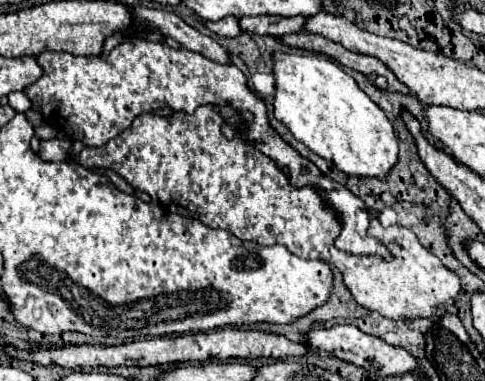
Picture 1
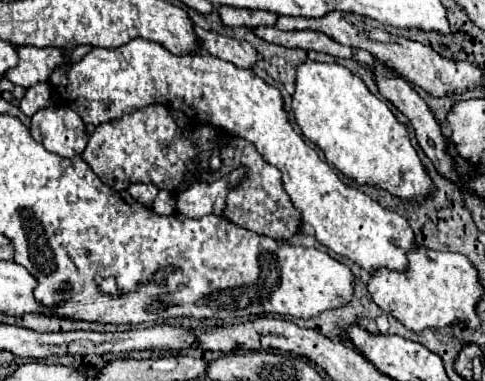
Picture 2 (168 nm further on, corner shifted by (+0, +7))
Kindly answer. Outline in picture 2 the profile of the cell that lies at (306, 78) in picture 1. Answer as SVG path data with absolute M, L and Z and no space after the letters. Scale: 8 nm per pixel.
M303 60L295 68L295 92L291 96L291 110L303 136L323 150L329 164L333 164L341 174L353 178L355 182L385 188L403 200L423 200L423 196L433 188L429 174L425 172L415 148L411 146L407 128L393 116L387 104L373 96L363 80L345 66L337 62L327 64Z

